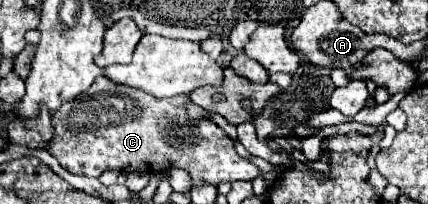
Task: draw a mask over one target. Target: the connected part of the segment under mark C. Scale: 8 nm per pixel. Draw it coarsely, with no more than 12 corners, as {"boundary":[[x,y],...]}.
{"boundary":[[99,76],[53,114],[71,174],[185,168],[191,186],[259,170],[187,96]]}

